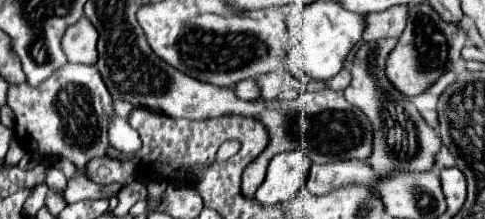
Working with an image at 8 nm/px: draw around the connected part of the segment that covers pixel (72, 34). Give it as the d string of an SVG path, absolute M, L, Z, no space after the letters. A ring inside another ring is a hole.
M83 16L77 24L69 26L61 48L65 50L69 64L95 64L97 62L97 30L95 26Z

